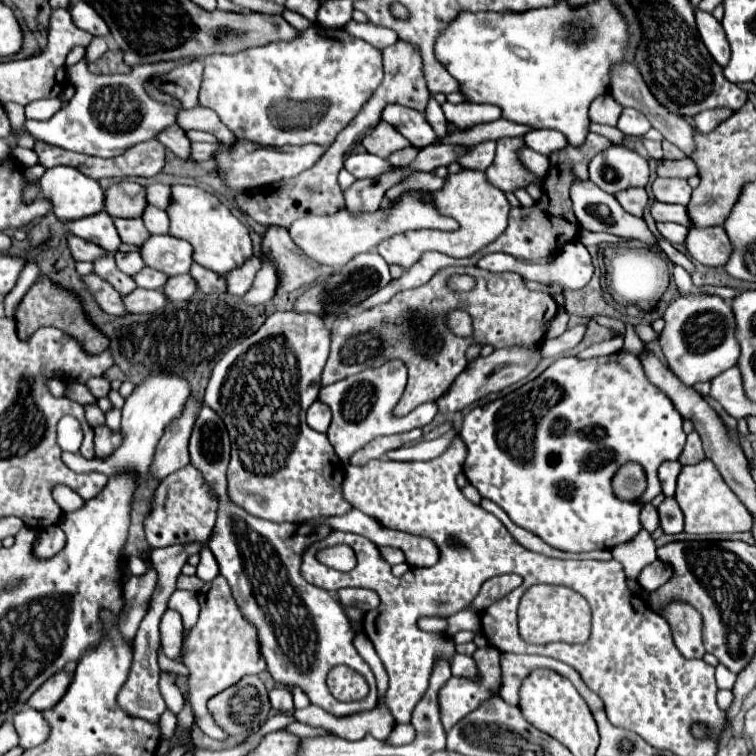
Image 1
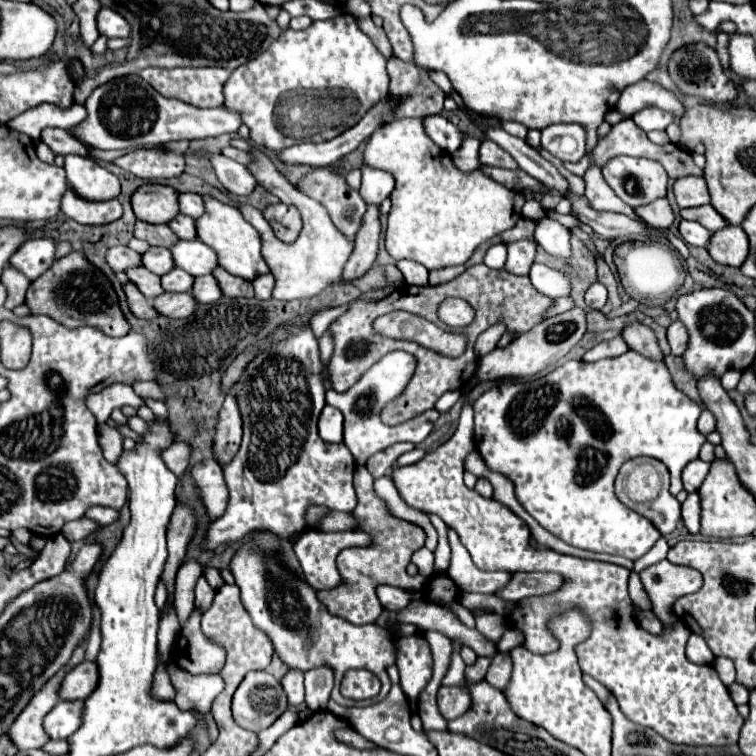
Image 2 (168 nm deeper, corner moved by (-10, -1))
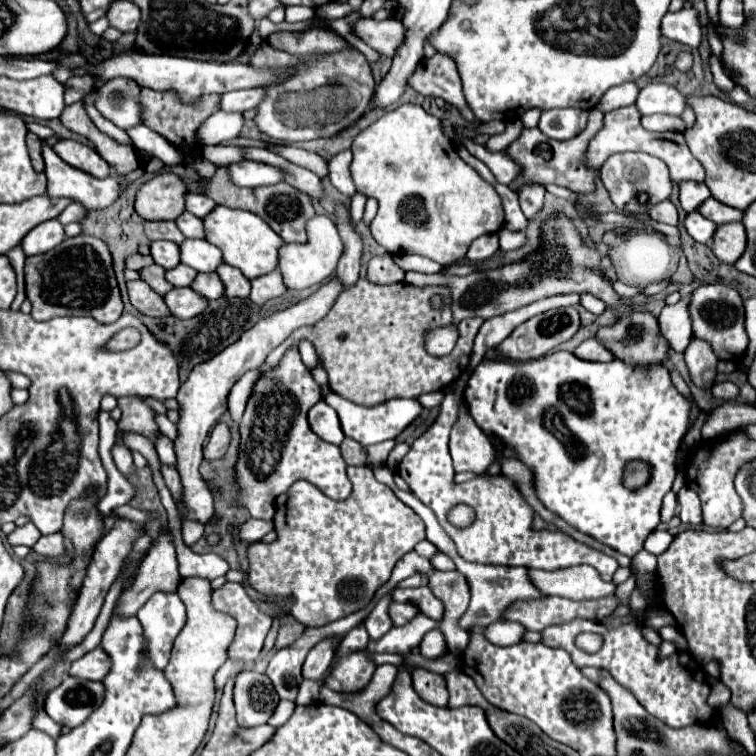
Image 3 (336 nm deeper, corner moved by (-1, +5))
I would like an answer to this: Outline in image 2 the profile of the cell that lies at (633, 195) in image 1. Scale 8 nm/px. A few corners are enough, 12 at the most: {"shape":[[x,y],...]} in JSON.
{"shape":[[666,198],[636,212],[656,228],[670,228],[674,212]]}

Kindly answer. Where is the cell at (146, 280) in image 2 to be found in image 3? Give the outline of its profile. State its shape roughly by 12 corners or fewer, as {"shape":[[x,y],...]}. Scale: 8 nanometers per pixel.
{"shape":[[157,264],[139,270],[157,294],[165,296],[173,286],[165,280],[165,270]]}

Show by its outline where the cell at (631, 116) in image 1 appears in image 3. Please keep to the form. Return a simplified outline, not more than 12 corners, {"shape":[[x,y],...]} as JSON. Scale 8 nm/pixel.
{"shape":[[647,84],[635,102],[641,116],[681,116],[685,96],[669,84]]}

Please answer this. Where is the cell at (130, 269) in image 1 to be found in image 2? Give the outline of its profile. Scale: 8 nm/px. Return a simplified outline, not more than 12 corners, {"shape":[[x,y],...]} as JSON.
{"shape":[[150,248],[142,264],[158,276],[174,268],[168,248]]}

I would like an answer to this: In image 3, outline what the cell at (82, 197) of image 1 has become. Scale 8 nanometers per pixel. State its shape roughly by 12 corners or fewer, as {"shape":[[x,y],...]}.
{"shape":[[59,140],[53,150],[63,162],[95,178],[111,166],[79,142]]}

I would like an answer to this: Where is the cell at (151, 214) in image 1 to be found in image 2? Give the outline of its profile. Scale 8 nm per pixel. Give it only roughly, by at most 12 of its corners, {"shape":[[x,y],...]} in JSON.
{"shape":[[178,214],[168,226],[182,238],[196,238],[196,222]]}

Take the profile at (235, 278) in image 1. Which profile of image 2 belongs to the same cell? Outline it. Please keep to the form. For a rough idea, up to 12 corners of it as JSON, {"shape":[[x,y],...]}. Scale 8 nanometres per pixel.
{"shape":[[272,274],[258,276],[254,284],[258,300],[270,300],[274,290]]}

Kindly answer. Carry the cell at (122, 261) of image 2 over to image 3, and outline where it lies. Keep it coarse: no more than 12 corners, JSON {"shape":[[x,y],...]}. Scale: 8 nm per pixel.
{"shape":[[131,254],[125,258],[125,266],[141,270],[153,262],[151,256]]}

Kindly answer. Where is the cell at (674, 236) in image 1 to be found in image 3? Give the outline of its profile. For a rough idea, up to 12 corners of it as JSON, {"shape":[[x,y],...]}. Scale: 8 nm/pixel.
{"shape":[[689,212],[683,224],[695,242],[713,238],[713,222]]}

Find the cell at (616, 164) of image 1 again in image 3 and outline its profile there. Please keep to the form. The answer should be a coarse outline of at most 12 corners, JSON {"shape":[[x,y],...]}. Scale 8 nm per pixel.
{"shape":[[643,152],[605,160],[599,178],[631,214],[669,198],[667,166]]}

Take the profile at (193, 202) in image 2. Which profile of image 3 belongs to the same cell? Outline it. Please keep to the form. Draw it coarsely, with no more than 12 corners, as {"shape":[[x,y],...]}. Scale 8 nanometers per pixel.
{"shape":[[185,194],[185,210],[203,218],[213,210],[213,200]]}

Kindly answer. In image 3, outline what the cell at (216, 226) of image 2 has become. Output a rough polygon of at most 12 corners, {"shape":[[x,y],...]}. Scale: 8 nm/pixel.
{"shape":[[215,206],[203,218],[223,262],[257,278],[283,240],[259,216]]}

